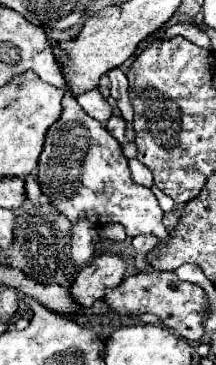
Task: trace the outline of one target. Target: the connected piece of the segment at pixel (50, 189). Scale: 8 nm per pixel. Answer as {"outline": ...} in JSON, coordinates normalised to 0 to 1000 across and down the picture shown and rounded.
{"outline":[[[333,260],[296,266],[287,321],[222,353],[204,414],[176,441],[176,496],[241,562],[324,605],[352,600],[370,578],[407,578],[417,605],[546,605],[602,649],[704,638],[731,649],[731,677],[690,696],[731,690],[741,666],[769,655],[769,622],[750,611],[759,578],[713,529],[611,496],[556,392],[491,359],[491,348],[472,348],[463,332],[398,315]]]}

